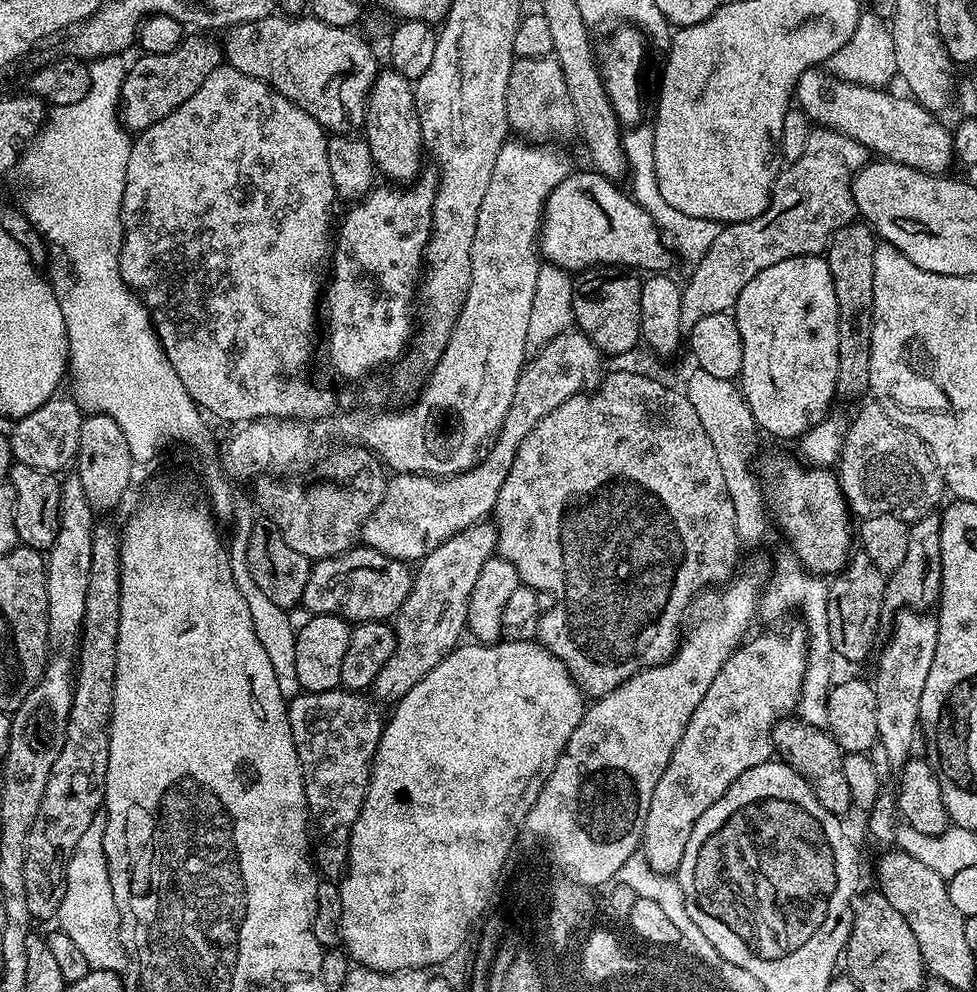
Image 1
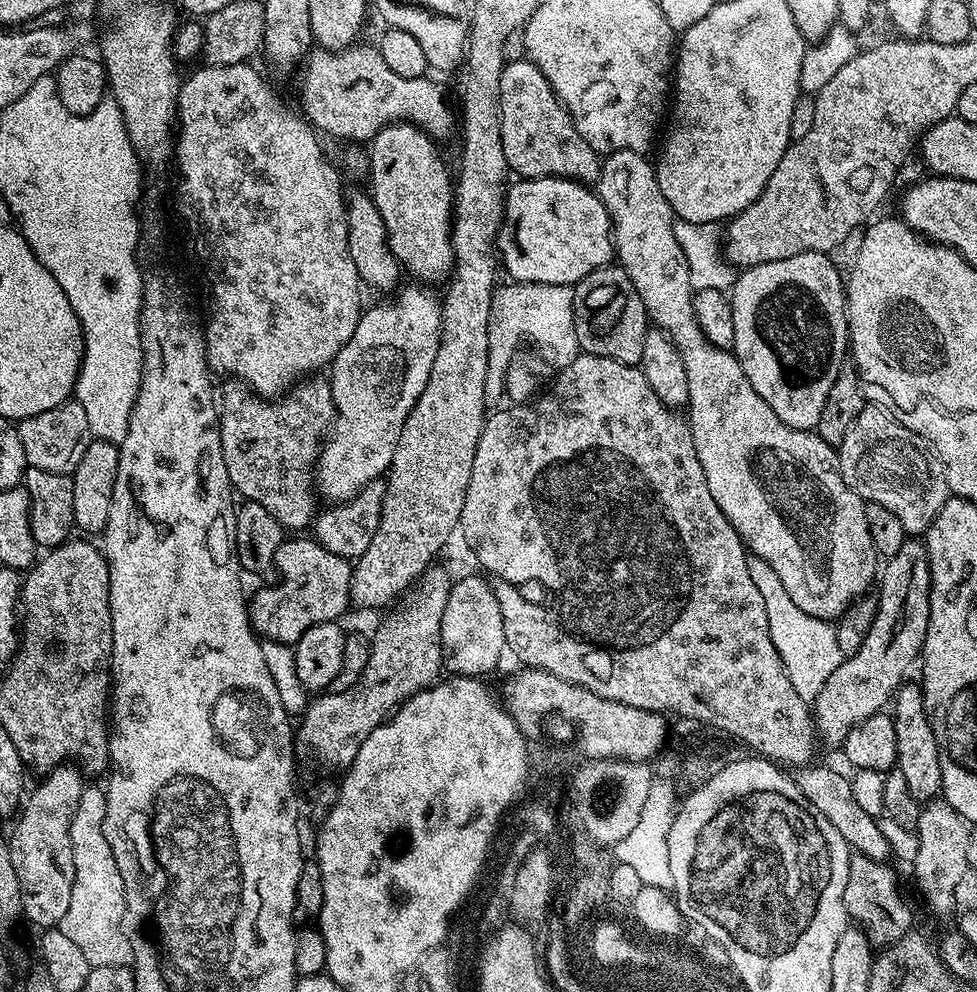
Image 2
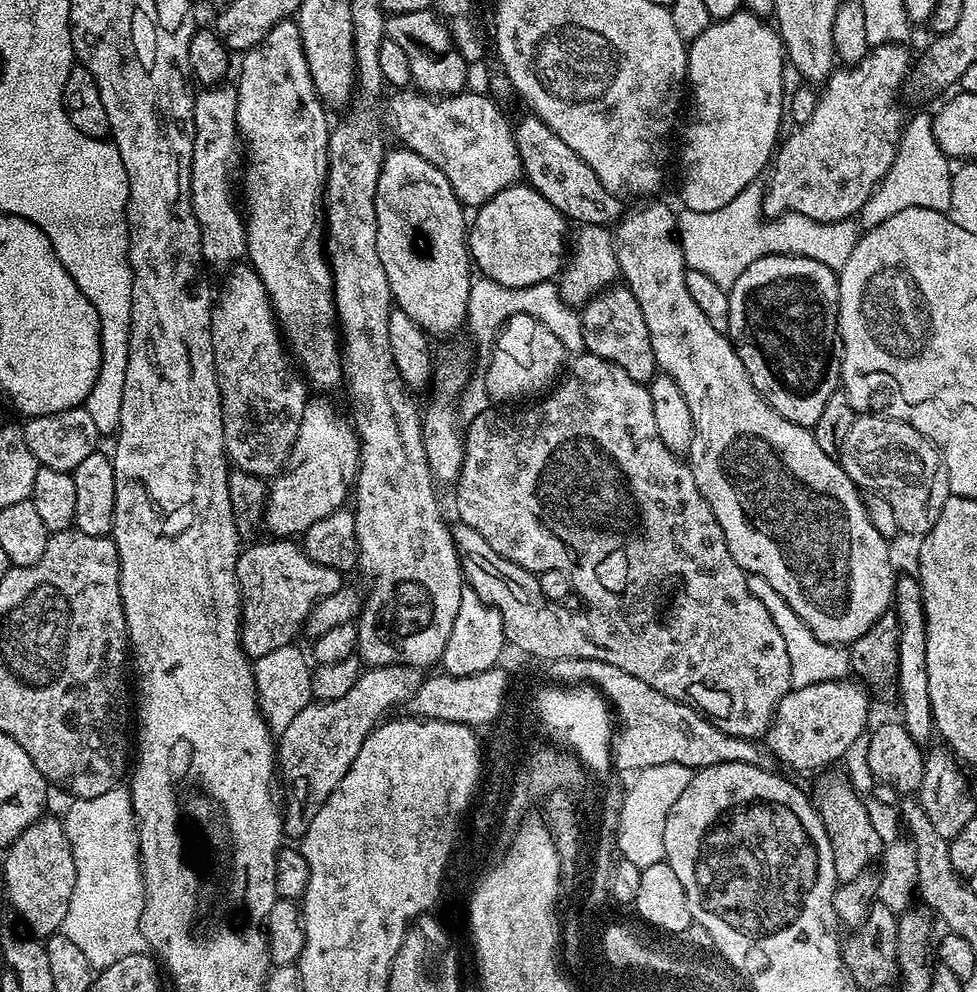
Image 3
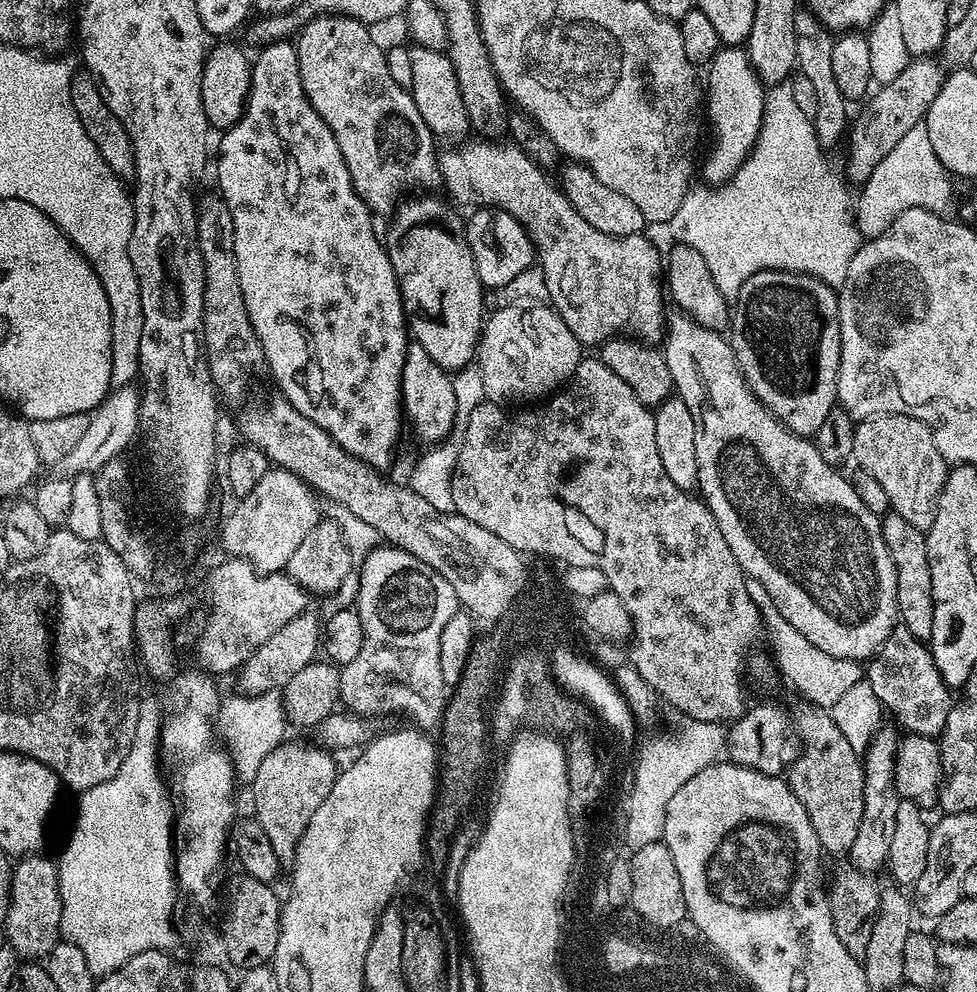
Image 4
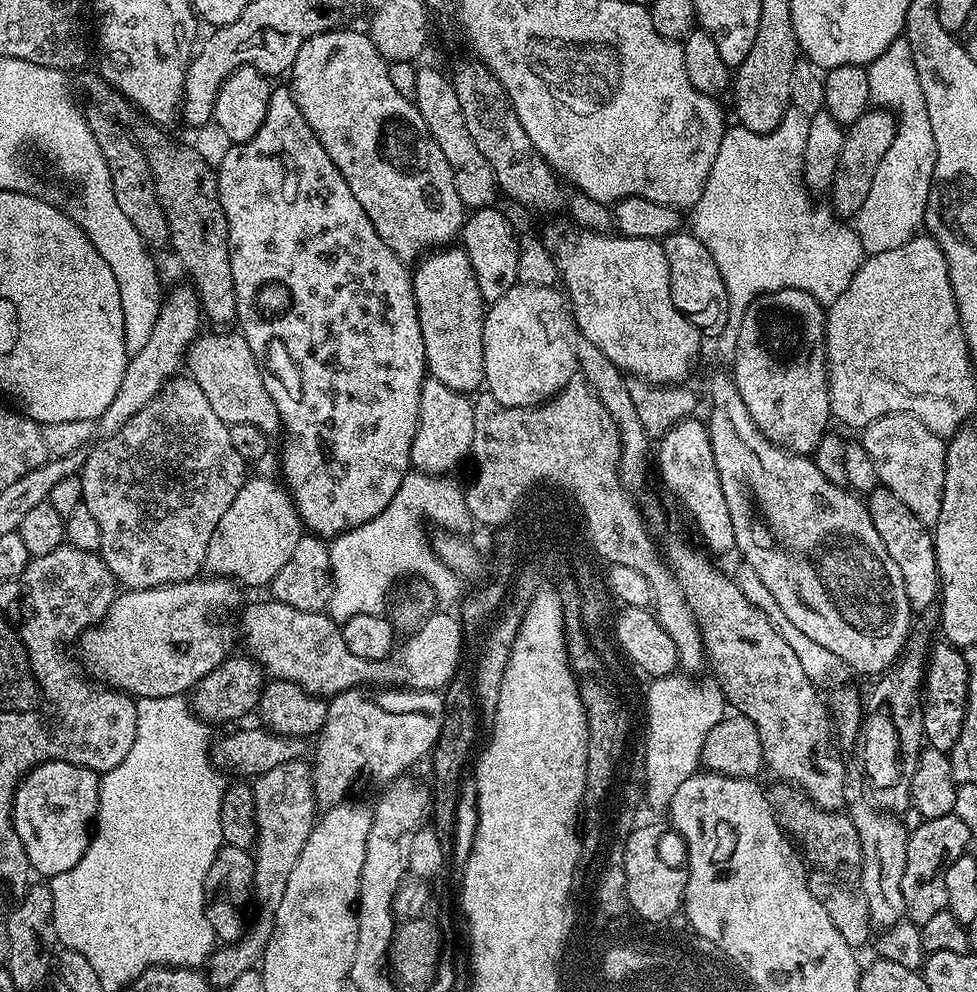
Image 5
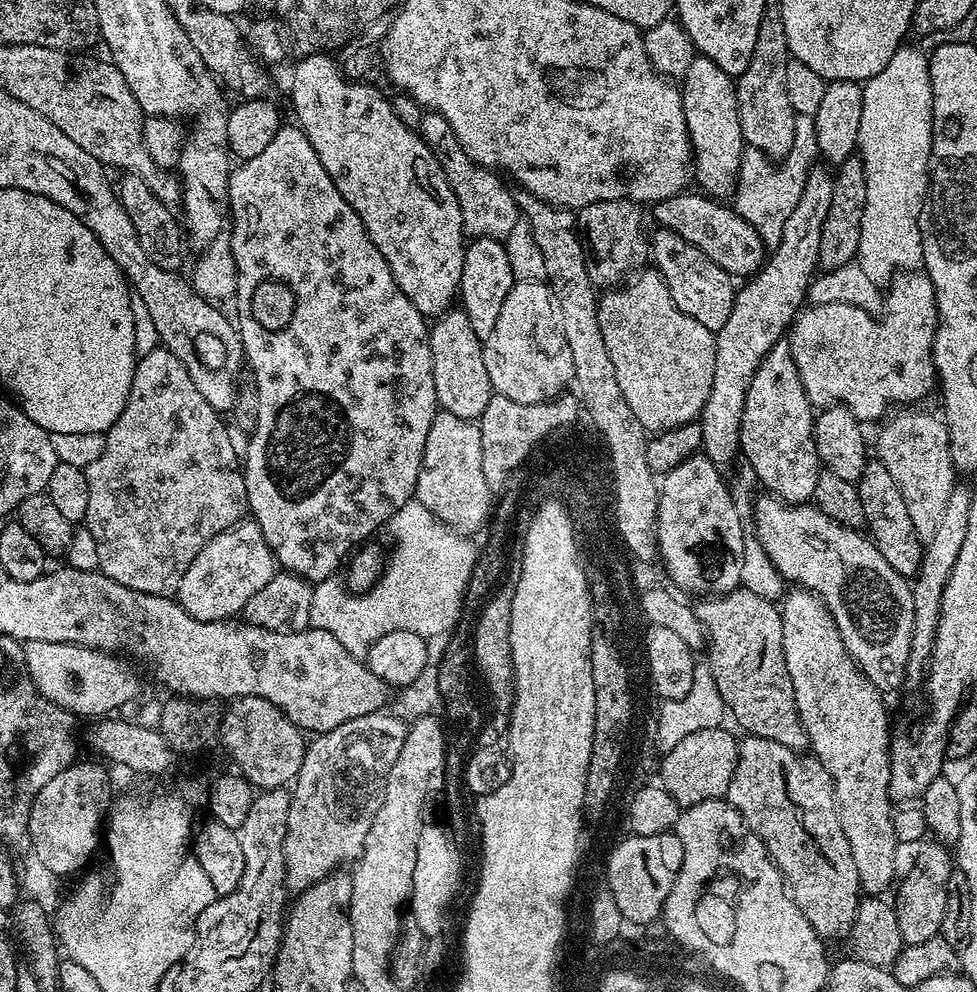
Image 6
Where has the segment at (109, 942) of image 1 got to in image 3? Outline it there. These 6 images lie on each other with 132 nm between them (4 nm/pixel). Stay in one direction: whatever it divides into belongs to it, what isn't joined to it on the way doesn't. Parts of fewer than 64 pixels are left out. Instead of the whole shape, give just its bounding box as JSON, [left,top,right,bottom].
[62,786,146,970]

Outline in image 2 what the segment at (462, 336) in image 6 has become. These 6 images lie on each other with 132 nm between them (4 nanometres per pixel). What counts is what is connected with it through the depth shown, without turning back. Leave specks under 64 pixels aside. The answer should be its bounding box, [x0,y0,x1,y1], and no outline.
[370,122,454,282]

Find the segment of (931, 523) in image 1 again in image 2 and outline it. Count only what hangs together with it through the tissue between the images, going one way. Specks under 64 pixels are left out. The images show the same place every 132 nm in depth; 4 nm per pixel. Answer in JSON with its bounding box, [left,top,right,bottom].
[814,538,932,745]

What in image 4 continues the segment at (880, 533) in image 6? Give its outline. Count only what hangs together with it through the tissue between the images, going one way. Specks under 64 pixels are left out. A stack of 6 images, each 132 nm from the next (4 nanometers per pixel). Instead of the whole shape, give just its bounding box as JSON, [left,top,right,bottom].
[880,510,934,641]

